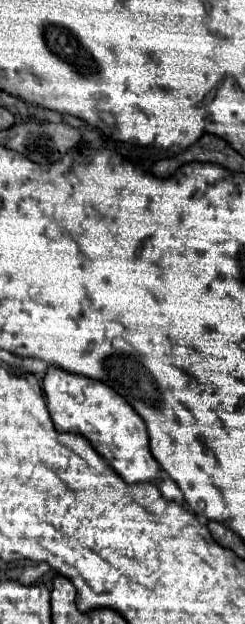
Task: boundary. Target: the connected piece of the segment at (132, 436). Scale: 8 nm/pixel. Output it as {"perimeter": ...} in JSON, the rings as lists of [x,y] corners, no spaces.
{"perimeter":[[[49,367],[43,379],[43,391],[53,425],[59,433],[71,431],[83,435],[95,451],[123,477],[125,483],[151,483],[161,473],[159,463],[149,451],[149,437],[143,419],[111,387],[89,377],[71,375],[63,369]]]}

